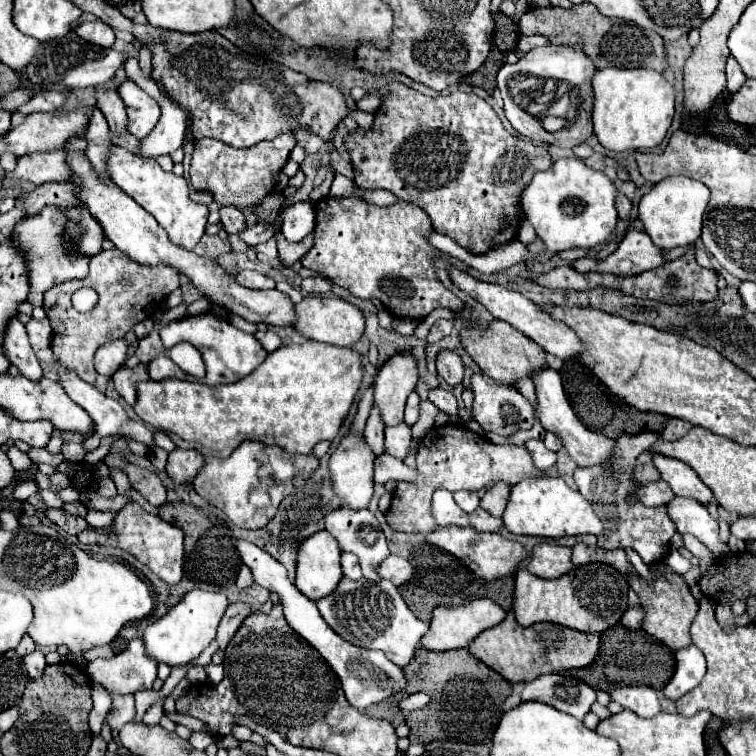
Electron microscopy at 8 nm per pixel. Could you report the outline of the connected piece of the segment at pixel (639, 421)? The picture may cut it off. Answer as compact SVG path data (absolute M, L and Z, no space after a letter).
M578 360L572 362L564 362L562 370L560 370L568 400L576 412L576 416L594 432L600 432L604 436L610 438L618 438L622 434L640 434L640 432L656 432L660 434L668 422L668 416L662 414L654 414L654 412L640 412L632 406L628 406L622 398L616 398L612 392L608 392L608 388L590 372L590 368L586 368L584 364L580 364Z

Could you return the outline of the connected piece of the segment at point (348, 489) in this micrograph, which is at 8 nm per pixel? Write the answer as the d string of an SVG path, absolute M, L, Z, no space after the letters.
M346 434L338 448L330 456L330 478L332 478L332 490L340 498L340 506L350 508L350 510L362 510L368 508L370 498L372 498L372 486L374 486L374 460L372 452L368 450L368 444L364 442L362 436Z

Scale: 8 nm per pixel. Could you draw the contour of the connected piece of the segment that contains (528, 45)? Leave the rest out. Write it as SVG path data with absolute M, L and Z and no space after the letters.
M522 36L516 48L518 48L518 54L524 56L526 52L530 52L530 50L534 50L538 46L546 46L546 44L550 44L550 40L546 36Z

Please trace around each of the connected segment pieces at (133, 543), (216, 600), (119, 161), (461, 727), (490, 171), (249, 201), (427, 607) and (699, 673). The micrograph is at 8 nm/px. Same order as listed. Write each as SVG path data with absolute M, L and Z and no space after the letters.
M124 506L112 522L110 532L102 532L98 528L86 528L78 534L82 544L102 544L102 546L116 546L130 554L134 554L140 562L144 562L154 574L158 574L168 584L178 584L182 578L182 564L184 564L184 532L168 522L164 522L156 514L148 514L140 506Z
M204 590L188 592L174 608L168 610L168 614L164 618L160 618L158 622L150 624L144 630L142 640L146 646L146 654L156 664L166 664L170 668L184 666L184 664L192 662L214 640L218 622L220 622L226 608L228 608L228 600L224 594L204 592Z
M112 146L112 158L108 158L108 172L118 188L122 188L134 202L138 202L156 222L168 232L172 244L194 250L206 230L208 208L188 198L188 184L174 172L164 172L156 160L146 160L122 146Z
M420 648L412 662L404 666L404 674L408 678L408 690L404 694L424 692L432 698L428 708L406 716L412 744L428 744L432 740L488 744L492 740L502 718L502 704L512 694L512 684L498 672L488 668L468 650L430 652Z
M390 82L382 92L382 106L374 114L372 130L356 130L346 138L358 188L390 190L396 198L414 202L432 218L434 230L456 240L472 254L486 254L512 242L520 228L520 198L534 172L548 170L552 158L546 148L512 136L492 106L476 94L454 92L450 96L424 96L400 82Z
M284 132L274 140L260 142L240 152L232 150L230 146L224 146L220 140L214 140L214 138L196 140L196 148L192 154L192 166L190 166L190 182L196 190L208 190L218 205L234 205L240 208L246 218L246 228L252 228L258 224L256 206L266 196L276 192L274 176L282 172L284 164L288 162L290 150L294 146L296 146L296 138L292 132Z
M424 544L420 548L414 550L412 554L412 566L414 566L414 580L404 584L400 588L400 594L402 598L408 602L408 608L424 622L430 622L430 616L432 616L432 610L436 606L442 606L442 604L452 604L452 606L458 606L458 604L466 604L470 600L476 600L476 598L492 598L494 602L498 602L500 606L504 606L506 610L512 608L512 594L514 594L514 576L506 576L506 578L500 578L500 580L494 580L494 582L484 582L480 578L474 576L472 570L468 570L460 560L456 560L452 554L440 550L440 548L434 548L430 544Z
M694 644L676 650L676 672L672 682L664 686L664 694L670 700L678 700L684 692L690 692L706 674L706 660L700 648Z

